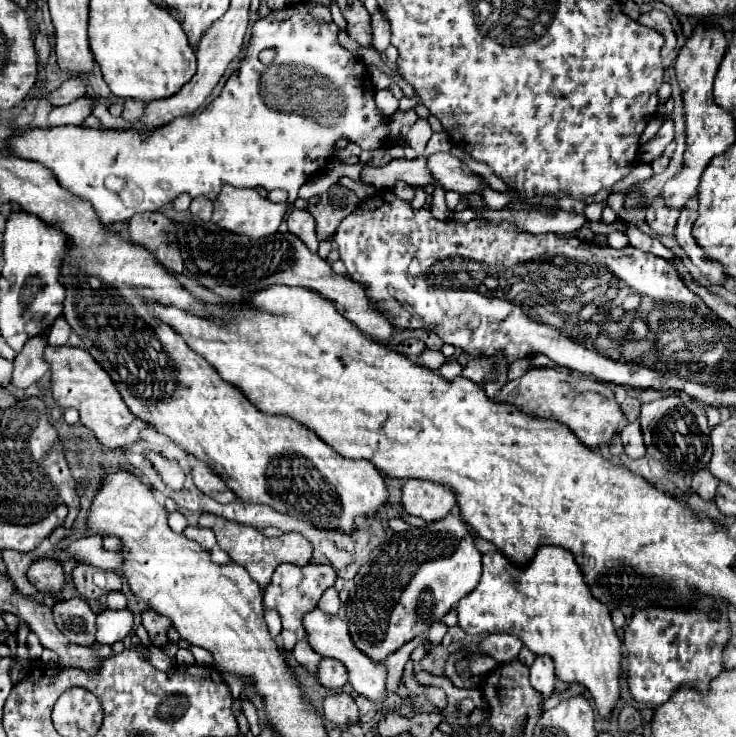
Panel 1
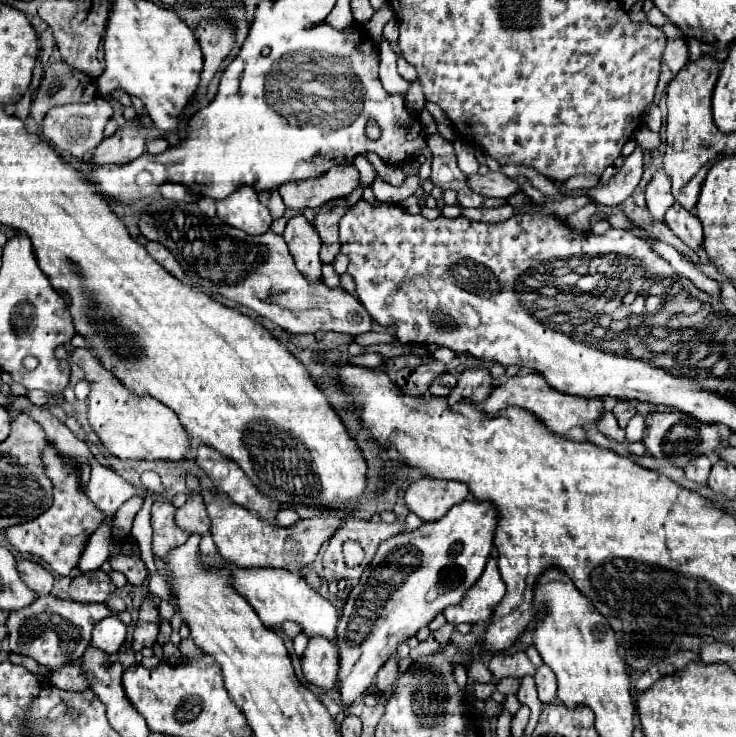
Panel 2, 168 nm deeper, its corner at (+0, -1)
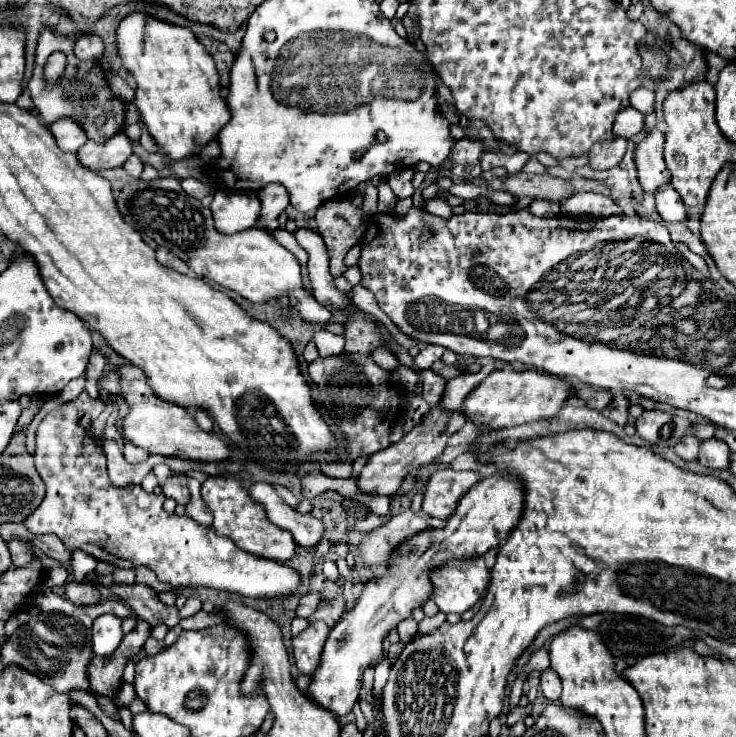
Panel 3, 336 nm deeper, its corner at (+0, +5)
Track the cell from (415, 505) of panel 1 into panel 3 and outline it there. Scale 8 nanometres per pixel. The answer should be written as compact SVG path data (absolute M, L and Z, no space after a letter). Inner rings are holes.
M452 468L438 470L424 486L422 510L434 518L446 520L462 494L466 494L480 480L478 472L456 472Z

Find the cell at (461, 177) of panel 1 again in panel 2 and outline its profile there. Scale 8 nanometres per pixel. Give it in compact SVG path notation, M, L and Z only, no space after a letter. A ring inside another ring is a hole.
M488 172L486 176L480 176L480 174L468 176L468 184L478 194L484 194L490 198L510 198L512 194L522 192L518 182L514 178L504 176L502 172Z

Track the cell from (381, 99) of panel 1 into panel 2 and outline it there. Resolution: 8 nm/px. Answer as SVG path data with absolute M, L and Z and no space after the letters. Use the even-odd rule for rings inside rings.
M382 36L380 40L380 80L382 80L382 86L388 90L388 92L402 92L406 94L408 90L408 82L398 74L396 70L396 60L398 60L398 54L392 50L392 44Z

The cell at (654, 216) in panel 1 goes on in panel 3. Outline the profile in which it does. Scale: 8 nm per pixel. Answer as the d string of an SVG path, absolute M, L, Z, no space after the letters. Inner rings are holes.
M654 128L644 138L644 142L636 146L638 180L640 186L650 194L656 194L662 186L670 184L670 172L664 164L662 148L664 148L664 134L658 128Z

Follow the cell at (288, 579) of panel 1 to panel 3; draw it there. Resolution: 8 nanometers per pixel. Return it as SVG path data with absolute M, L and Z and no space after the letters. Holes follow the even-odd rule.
M317 591L308 592L304 595L299 602L298 608L296 610L296 615L307 619L312 615L318 607L321 600L321 594Z

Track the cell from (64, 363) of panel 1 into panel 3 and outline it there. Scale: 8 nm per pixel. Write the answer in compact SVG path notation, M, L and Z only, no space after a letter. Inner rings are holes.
M122 364L116 368L120 378L120 398L128 406L128 414L122 418L122 438L136 448L142 448L148 454L166 454L190 460L224 460L230 456L228 444L216 434L208 434L200 430L196 420L184 412L184 408L176 408L176 404L164 404L164 400L156 398L148 388L144 372L134 364Z

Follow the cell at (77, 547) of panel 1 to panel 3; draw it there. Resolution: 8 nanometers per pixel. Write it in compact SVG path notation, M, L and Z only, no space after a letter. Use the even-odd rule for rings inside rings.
M114 568L112 580L118 584L130 584L134 582L134 570L126 570L126 568Z

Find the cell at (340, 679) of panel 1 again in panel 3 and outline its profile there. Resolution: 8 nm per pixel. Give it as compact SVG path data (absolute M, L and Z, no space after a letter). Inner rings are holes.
M312 622L302 634L292 638L292 652L300 674L314 674L320 668L328 632L330 628L324 622Z

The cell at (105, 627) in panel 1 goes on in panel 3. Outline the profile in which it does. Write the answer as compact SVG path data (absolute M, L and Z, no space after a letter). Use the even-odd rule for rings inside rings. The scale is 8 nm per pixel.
M102 614L92 626L92 650L96 656L110 656L122 642L122 620L114 614Z

